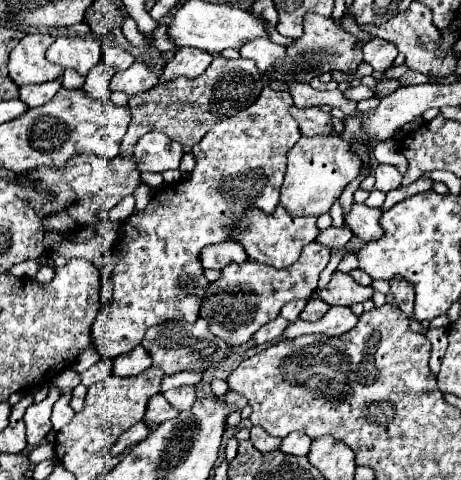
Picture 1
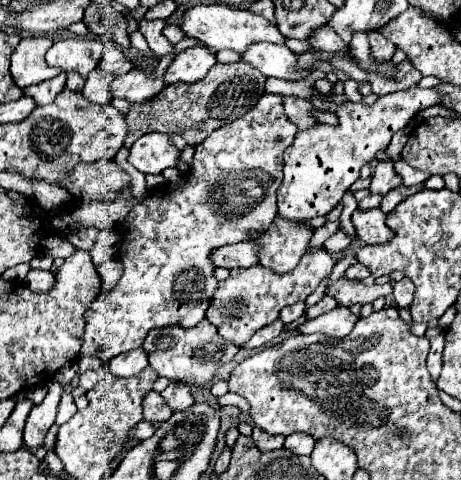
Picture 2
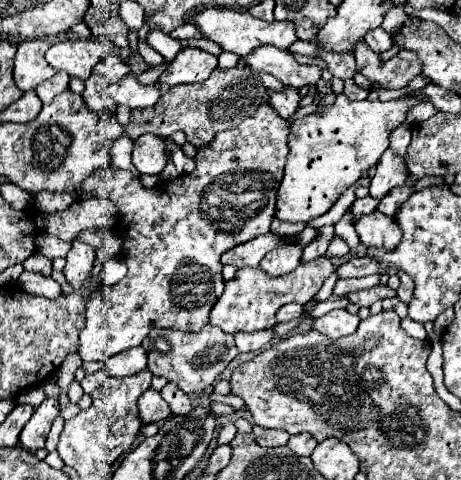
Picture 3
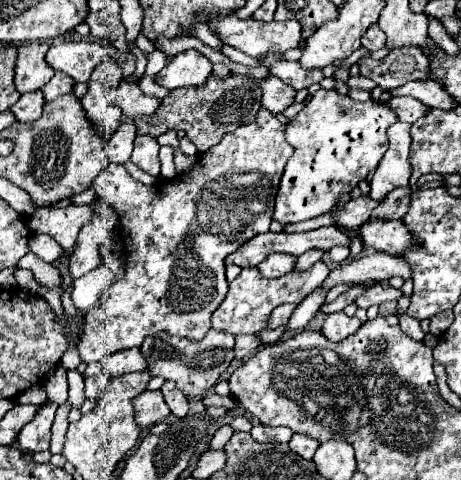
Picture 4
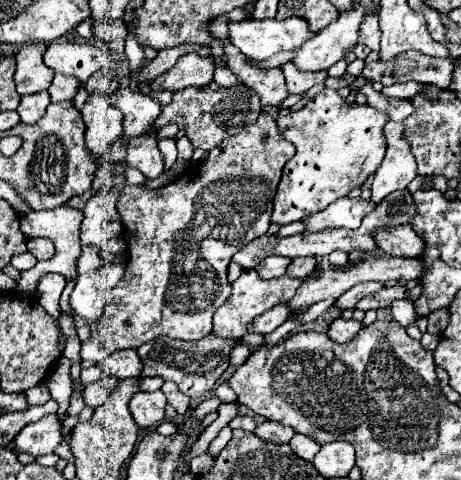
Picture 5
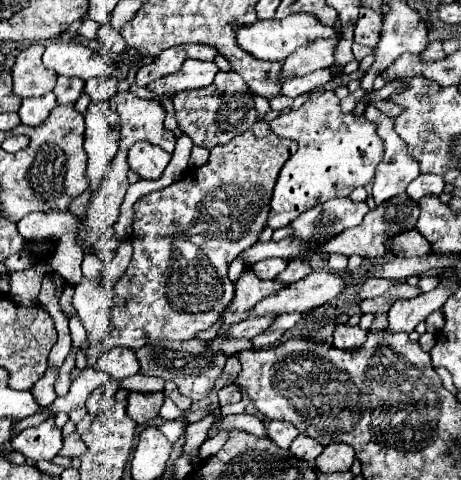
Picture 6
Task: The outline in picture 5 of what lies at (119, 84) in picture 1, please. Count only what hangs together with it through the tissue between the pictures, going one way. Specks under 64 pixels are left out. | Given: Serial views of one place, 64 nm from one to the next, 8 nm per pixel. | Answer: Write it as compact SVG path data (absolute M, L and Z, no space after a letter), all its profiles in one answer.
M118 88L116 92L108 94L106 100L122 110L126 138L148 134L150 126L162 110L162 104L158 100L144 96L140 92L132 92L132 88Z

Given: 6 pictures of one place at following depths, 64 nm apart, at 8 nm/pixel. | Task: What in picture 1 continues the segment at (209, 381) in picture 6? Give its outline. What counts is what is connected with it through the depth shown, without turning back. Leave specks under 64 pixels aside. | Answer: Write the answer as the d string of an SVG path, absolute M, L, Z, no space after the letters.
M166 320L164 324L148 328L142 346L150 352L154 366L164 370L164 374L176 374L184 370L208 370L228 356L228 344L212 332L208 332L206 320L196 320L196 324L184 324L182 320Z

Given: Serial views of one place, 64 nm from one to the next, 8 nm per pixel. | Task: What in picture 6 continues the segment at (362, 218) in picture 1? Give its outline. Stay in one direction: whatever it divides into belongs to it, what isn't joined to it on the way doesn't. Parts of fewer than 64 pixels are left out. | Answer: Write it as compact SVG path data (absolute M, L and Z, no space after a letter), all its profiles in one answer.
M408 230L408 232L400 232L400 236L394 236L390 240L390 252L394 256L404 256L404 258L428 256L430 244L418 230Z

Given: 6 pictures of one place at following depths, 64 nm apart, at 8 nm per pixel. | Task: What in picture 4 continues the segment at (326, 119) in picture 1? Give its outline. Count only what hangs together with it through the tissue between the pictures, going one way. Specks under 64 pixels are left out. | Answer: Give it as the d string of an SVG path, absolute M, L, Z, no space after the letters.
M268 76L266 80L258 82L262 86L262 106L274 114L282 114L288 106L294 104L294 96L296 90L290 88L288 84L284 84L280 78L276 76Z

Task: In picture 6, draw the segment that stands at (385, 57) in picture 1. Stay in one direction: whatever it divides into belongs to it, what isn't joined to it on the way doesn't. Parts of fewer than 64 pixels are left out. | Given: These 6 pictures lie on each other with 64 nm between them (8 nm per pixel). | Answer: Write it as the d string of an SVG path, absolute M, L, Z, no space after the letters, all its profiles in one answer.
M360 8L360 16L354 28L354 42L376 48L380 40L380 28L382 28L380 14L370 8Z

